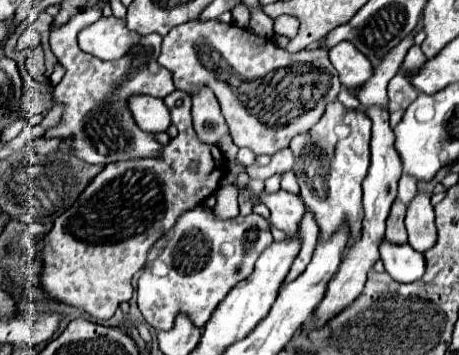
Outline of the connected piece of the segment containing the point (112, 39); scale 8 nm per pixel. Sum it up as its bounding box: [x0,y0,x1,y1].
[78,16,138,60]

